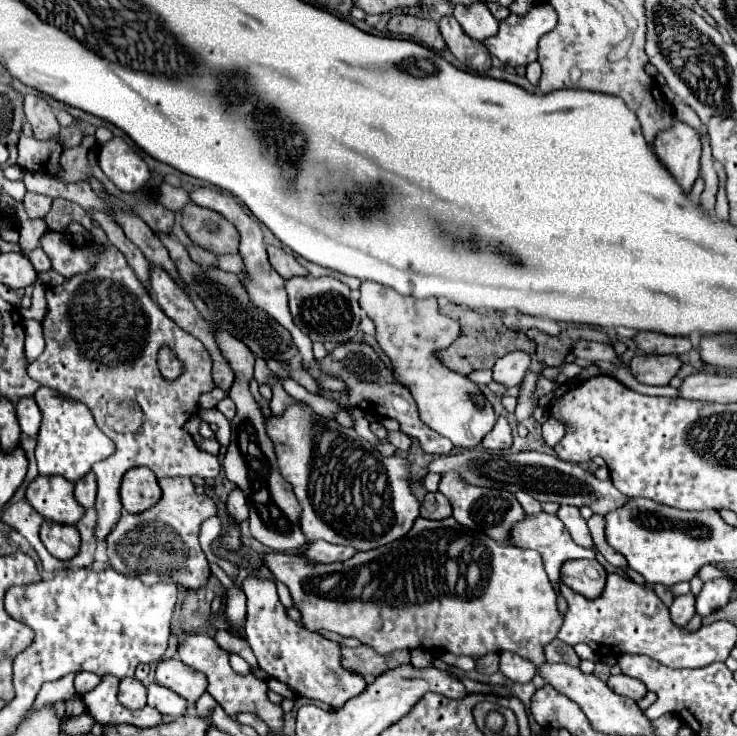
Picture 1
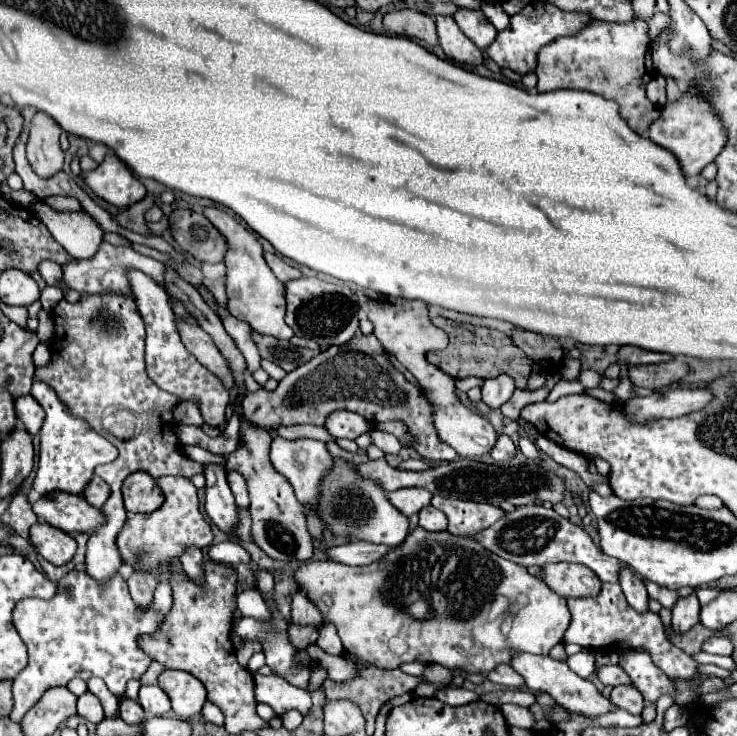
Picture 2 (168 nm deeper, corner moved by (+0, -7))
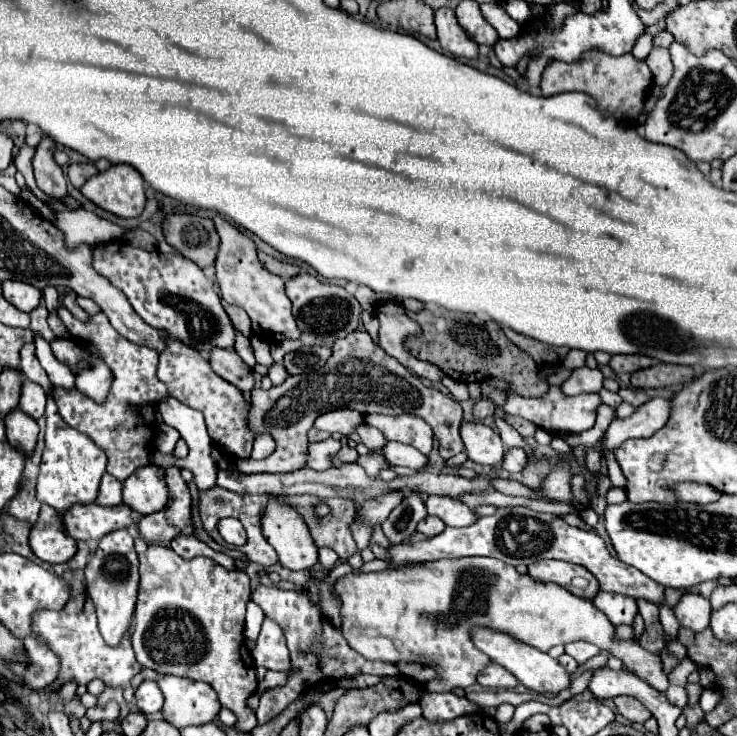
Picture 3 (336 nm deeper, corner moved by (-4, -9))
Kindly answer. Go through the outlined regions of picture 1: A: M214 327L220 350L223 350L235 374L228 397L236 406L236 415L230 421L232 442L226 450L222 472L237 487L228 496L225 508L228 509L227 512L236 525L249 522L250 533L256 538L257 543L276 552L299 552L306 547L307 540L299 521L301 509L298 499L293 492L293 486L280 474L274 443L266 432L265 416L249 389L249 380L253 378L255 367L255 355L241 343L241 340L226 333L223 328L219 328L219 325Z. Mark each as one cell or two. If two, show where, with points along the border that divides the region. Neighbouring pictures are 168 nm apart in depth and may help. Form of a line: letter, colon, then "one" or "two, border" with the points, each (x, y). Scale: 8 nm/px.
A: two, border (237, 487), (245, 497), (248, 509), (247, 520)

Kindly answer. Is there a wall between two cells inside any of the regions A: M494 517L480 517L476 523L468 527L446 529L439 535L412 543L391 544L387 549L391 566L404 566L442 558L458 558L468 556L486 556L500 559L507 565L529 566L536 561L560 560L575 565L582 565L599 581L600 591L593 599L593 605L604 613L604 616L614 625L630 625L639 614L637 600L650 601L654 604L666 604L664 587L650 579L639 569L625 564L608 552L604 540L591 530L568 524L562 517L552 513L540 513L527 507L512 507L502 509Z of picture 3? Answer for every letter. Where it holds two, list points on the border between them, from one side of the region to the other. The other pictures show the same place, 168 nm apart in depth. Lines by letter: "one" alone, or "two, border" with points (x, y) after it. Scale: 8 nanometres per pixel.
A: two, border (600, 591), (620, 592), (636, 600)

